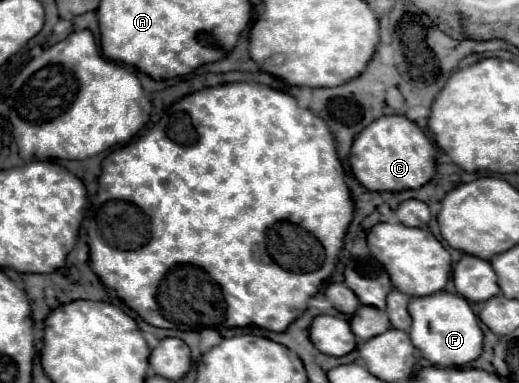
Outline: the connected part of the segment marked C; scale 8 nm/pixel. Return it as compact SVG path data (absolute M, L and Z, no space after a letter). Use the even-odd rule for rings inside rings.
M383 115L367 125L353 141L349 163L357 181L369 191L419 189L435 175L435 145L407 117Z

